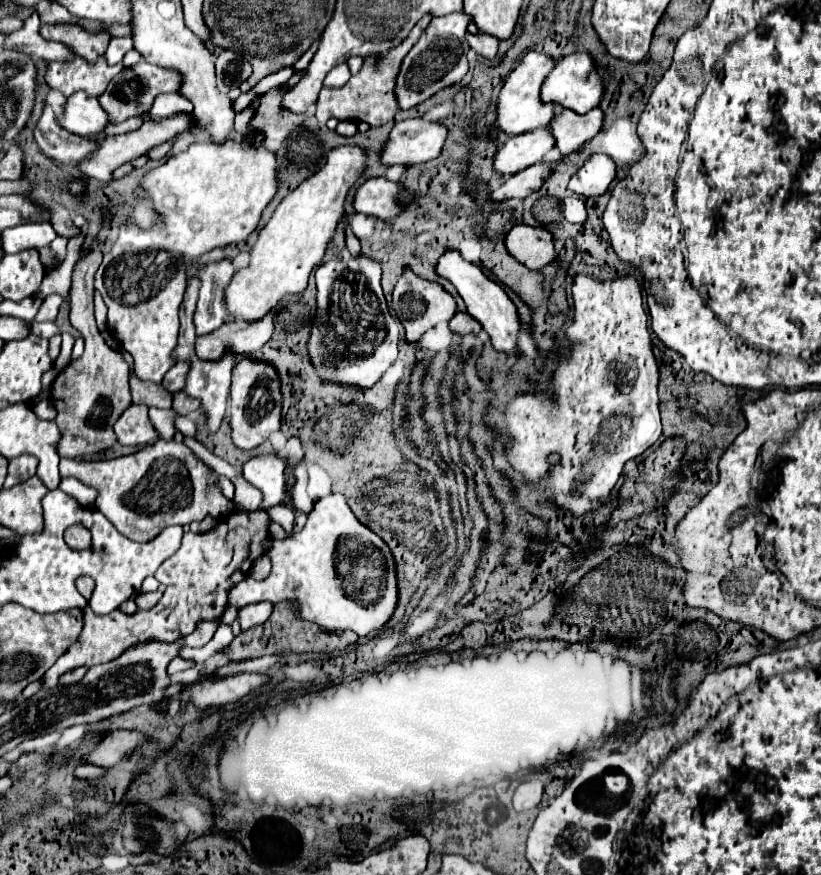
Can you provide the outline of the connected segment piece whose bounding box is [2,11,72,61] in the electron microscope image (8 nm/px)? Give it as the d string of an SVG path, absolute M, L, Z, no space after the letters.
M33 11L32 15L24 21L24 27L10 33L4 39L2 49L12 49L12 51L22 51L28 53L32 57L44 59L44 61L70 61L72 53L70 49L66 49L62 43L58 41L48 41L40 35L40 18L37 11Z

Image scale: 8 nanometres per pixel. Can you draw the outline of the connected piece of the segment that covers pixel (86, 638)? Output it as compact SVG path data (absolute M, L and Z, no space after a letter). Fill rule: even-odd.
M236 511L218 521L218 527L206 535L192 531L184 533L180 549L168 557L154 575L160 584L166 586L158 605L152 611L138 611L134 615L124 615L120 611L96 615L90 607L84 607L84 631L80 633L80 643L68 647L68 651L48 669L44 675L44 687L54 687L58 677L74 667L100 663L96 657L102 657L102 663L108 663L120 657L126 649L148 639L172 643L192 633L200 619L220 619L228 605L228 591L246 579L250 565L262 557L262 541L268 539L268 525L270 517L264 511ZM224 543L232 547L232 559L226 565L224 559L218 559L218 547L224 549Z

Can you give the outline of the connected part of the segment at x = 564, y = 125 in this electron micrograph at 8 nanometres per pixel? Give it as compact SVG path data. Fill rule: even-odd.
M596 107L586 115L576 115L574 111L562 109L556 113L556 119L548 123L552 135L556 139L556 149L560 155L568 155L576 151L584 141L592 139L602 129L602 111Z

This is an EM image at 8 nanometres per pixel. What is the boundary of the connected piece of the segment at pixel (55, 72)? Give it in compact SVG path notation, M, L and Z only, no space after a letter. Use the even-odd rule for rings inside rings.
M74 53L72 63L48 63L44 79L50 89L56 89L66 97L76 91L84 91L90 97L100 97L108 87L108 81L120 71L122 63L110 67L104 55L100 55L94 63L88 63L84 57Z

